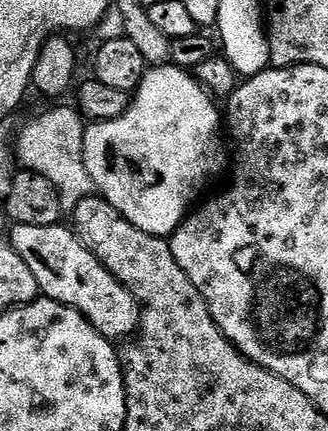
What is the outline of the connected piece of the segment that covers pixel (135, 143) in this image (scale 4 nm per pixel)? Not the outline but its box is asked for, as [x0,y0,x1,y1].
[82,66,224,238]

